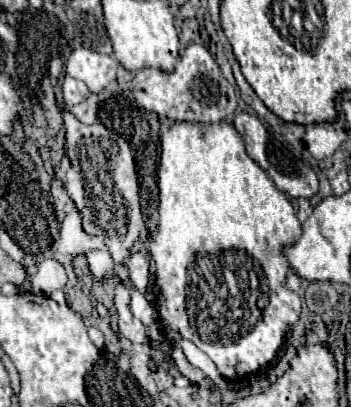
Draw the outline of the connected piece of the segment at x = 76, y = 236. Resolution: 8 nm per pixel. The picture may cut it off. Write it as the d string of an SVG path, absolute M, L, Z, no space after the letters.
M72 210L60 228L60 252L62 254L70 254L70 256L78 256L78 254L88 254L92 250L102 250L106 248L100 238L84 232L82 228L82 212L80 210Z

